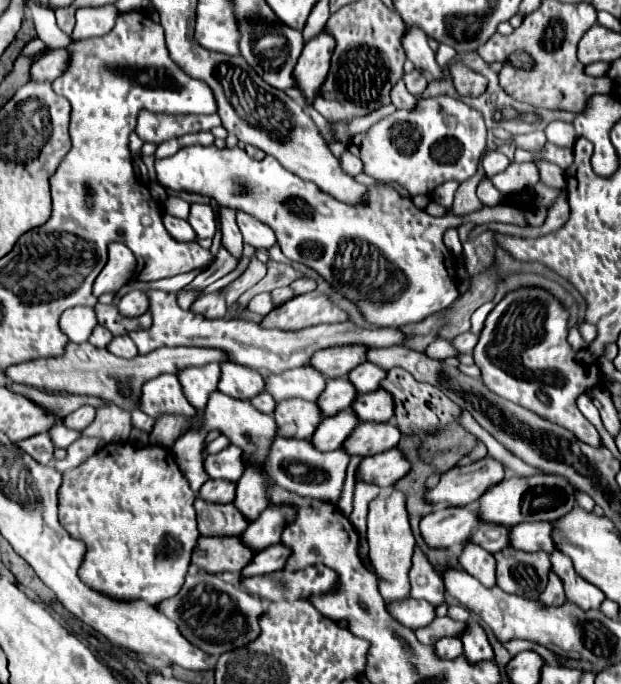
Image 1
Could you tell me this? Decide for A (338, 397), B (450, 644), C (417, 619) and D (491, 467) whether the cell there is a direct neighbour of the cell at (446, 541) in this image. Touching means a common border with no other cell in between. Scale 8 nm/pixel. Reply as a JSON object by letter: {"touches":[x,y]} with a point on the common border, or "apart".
{"A":"apart","B":"apart","C":"apart","D":{"touches":[455,506]}}

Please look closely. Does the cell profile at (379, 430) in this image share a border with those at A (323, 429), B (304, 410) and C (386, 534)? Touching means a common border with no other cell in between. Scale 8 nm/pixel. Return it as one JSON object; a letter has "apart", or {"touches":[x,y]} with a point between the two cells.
{"A":{"touches":[349,433]},"B":"apart","C":"apart"}

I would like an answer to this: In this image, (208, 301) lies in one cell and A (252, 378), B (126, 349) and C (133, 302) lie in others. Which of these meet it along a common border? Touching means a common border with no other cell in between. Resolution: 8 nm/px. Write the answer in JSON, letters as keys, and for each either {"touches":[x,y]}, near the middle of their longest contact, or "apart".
{"A":"apart","B":"apart","C":"apart"}

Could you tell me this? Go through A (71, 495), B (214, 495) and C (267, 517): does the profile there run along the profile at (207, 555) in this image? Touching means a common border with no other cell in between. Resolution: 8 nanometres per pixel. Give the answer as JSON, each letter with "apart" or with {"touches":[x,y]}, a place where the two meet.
{"A":{"touches":[193,549]},"B":"apart","C":{"touches":[245,545]}}

